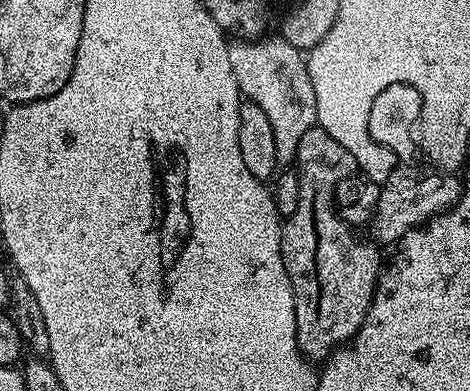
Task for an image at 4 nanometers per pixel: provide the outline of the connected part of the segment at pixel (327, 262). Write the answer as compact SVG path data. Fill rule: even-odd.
M313 127L302 135L298 142L298 151L294 162L294 172L298 175L298 211L283 222L280 231L282 243L282 263L288 272L290 287L294 291L294 315L296 316L296 338L300 352L313 363L323 362L331 357L332 352L351 342L368 314L368 308L376 294L376 282L382 272L381 250L367 240L359 241L353 230L340 217L336 216L334 191L342 179L357 172L356 160L326 131Z

